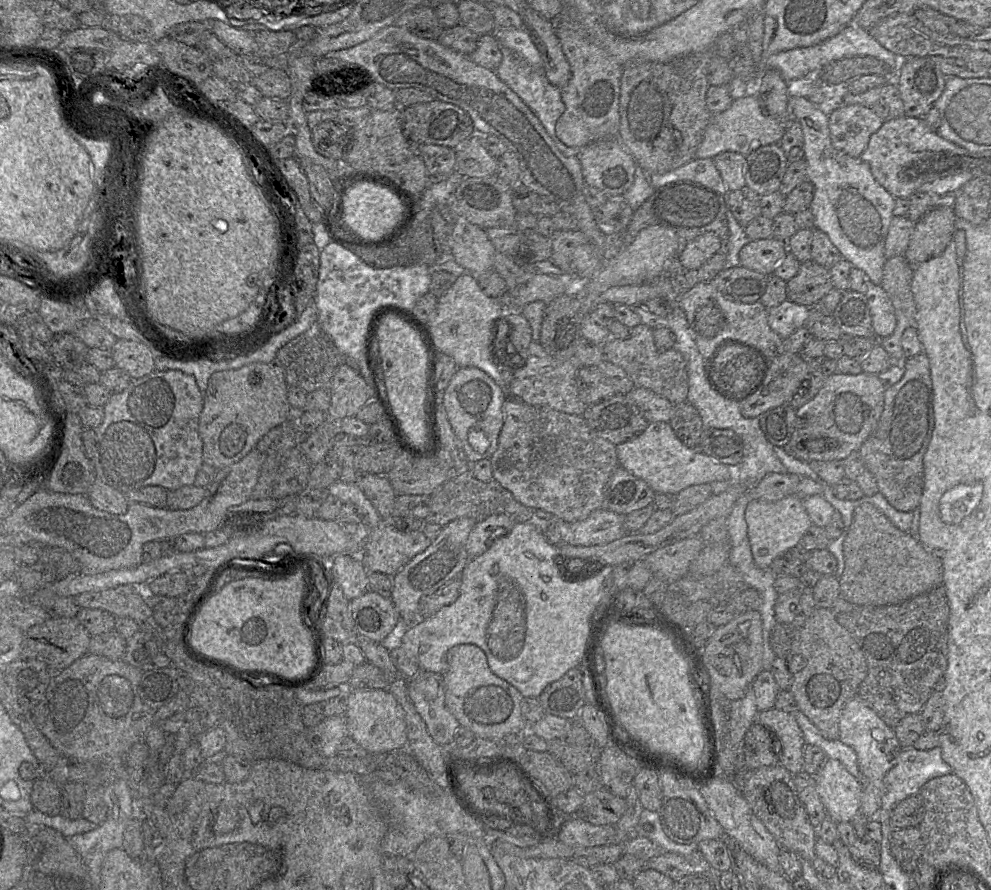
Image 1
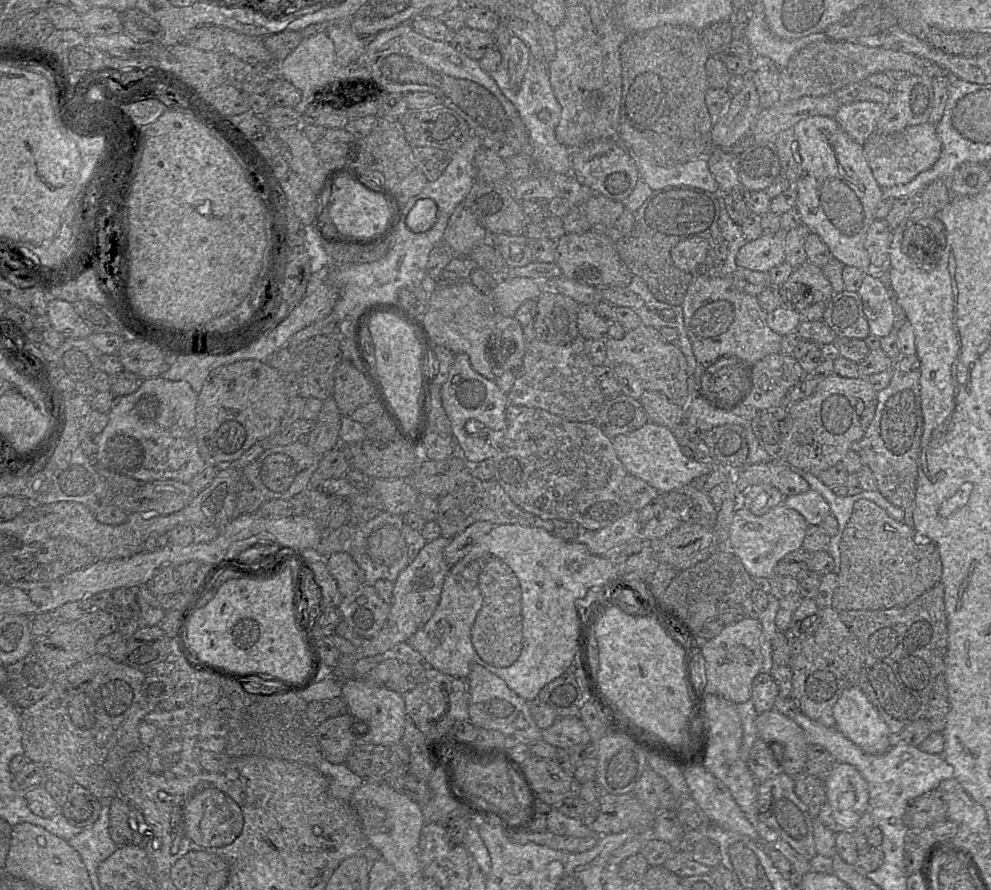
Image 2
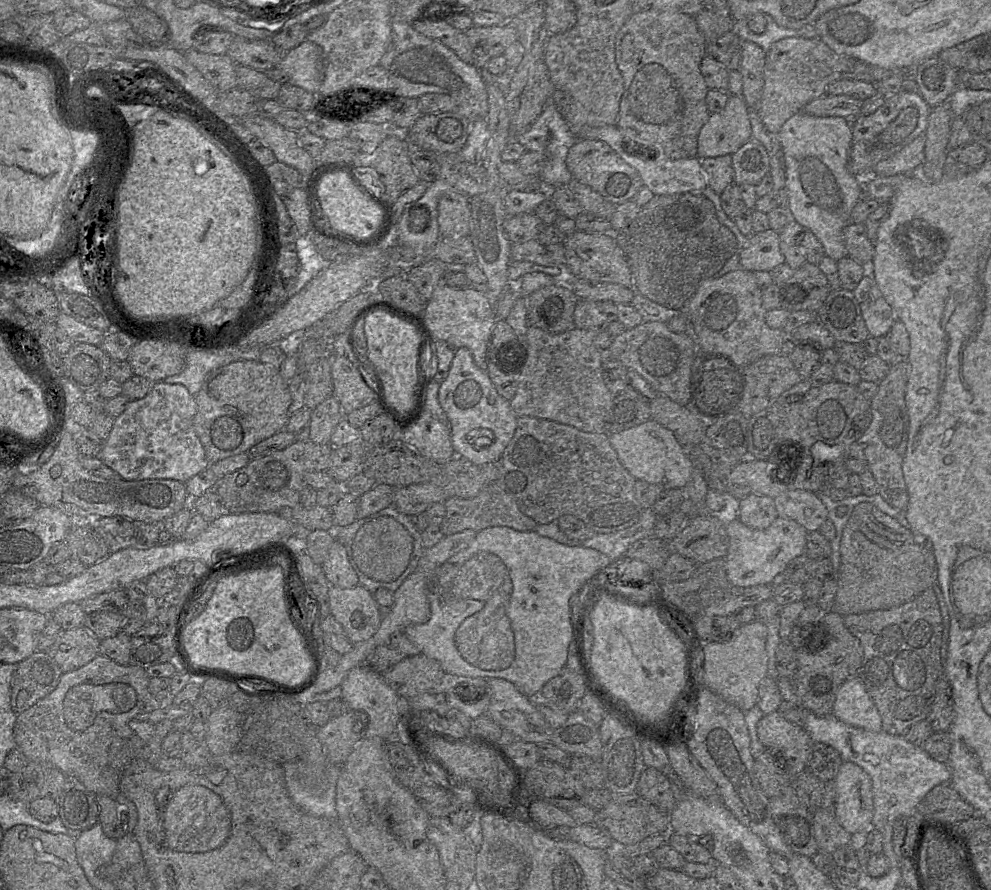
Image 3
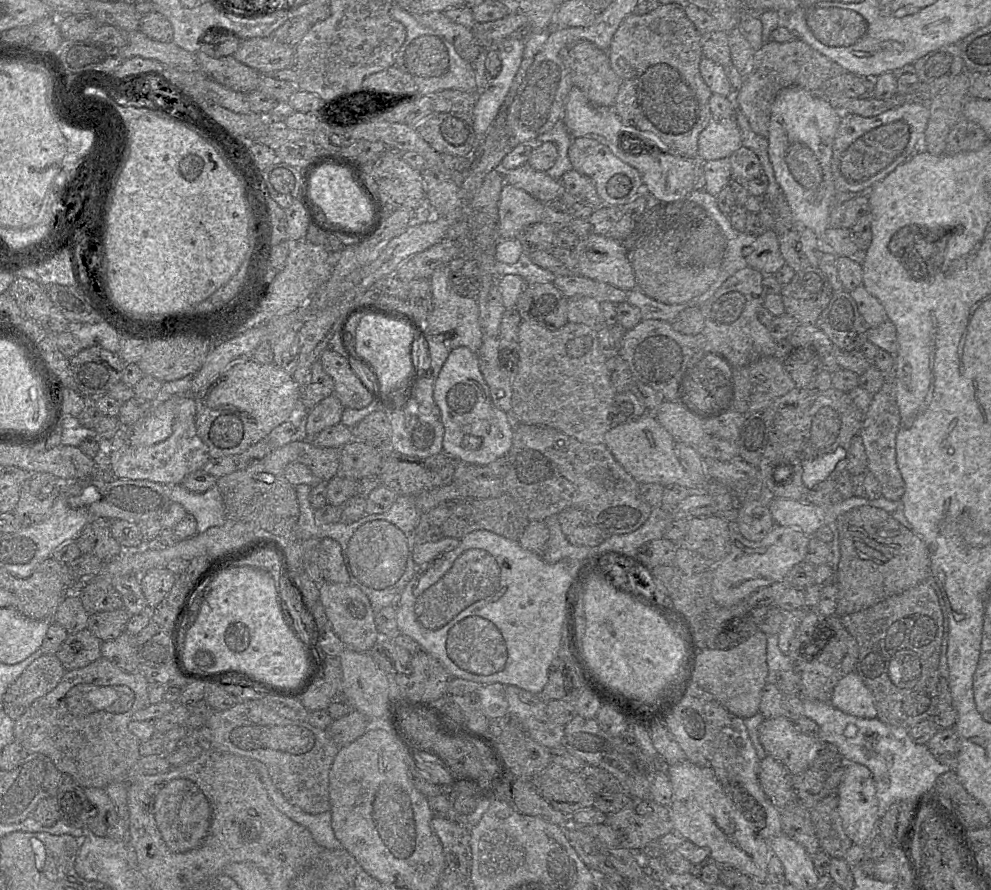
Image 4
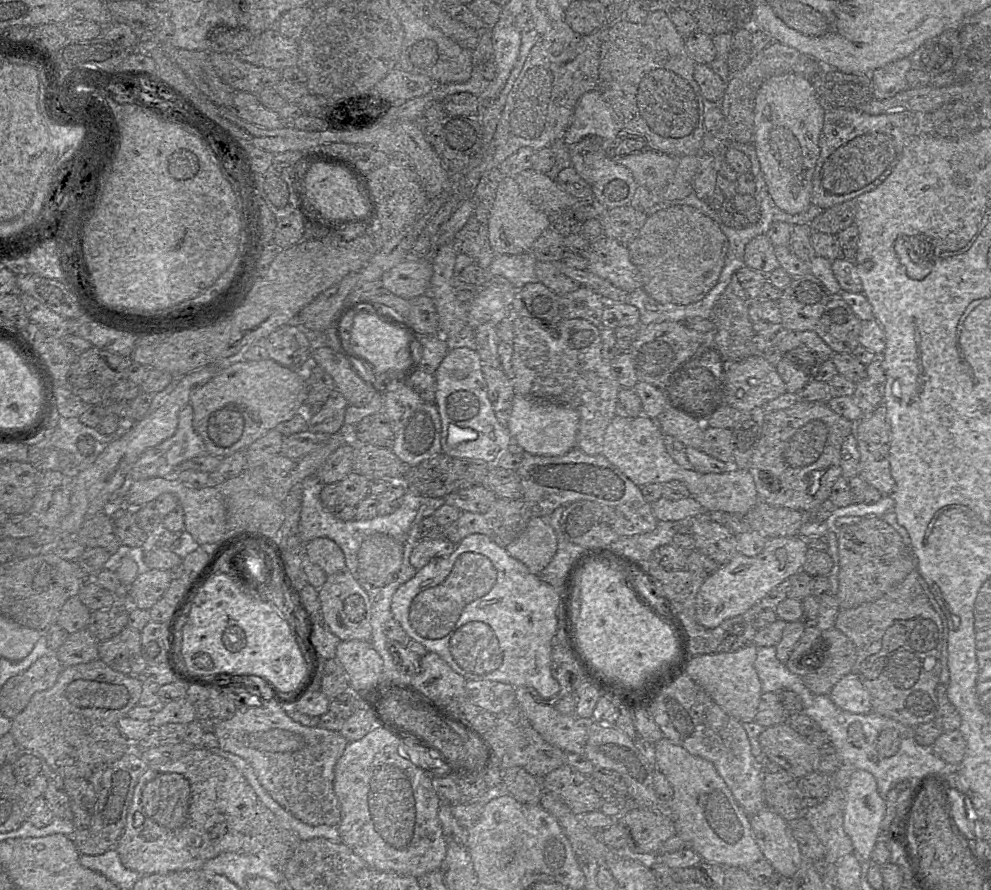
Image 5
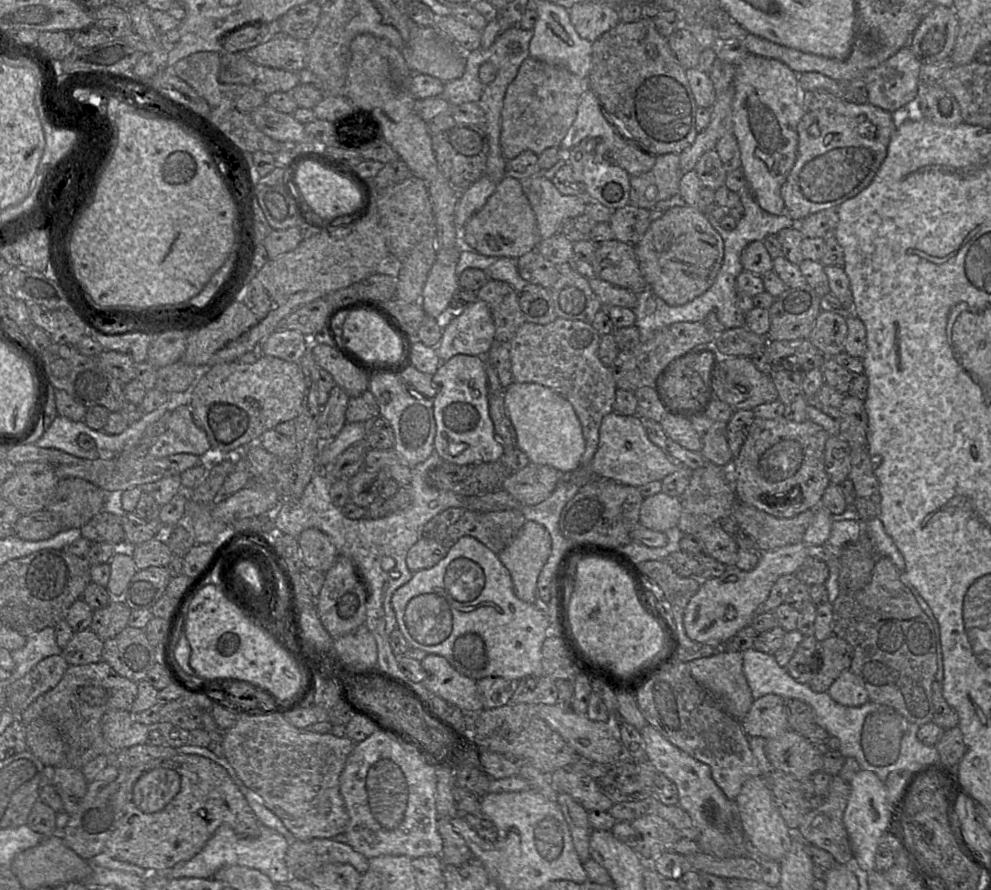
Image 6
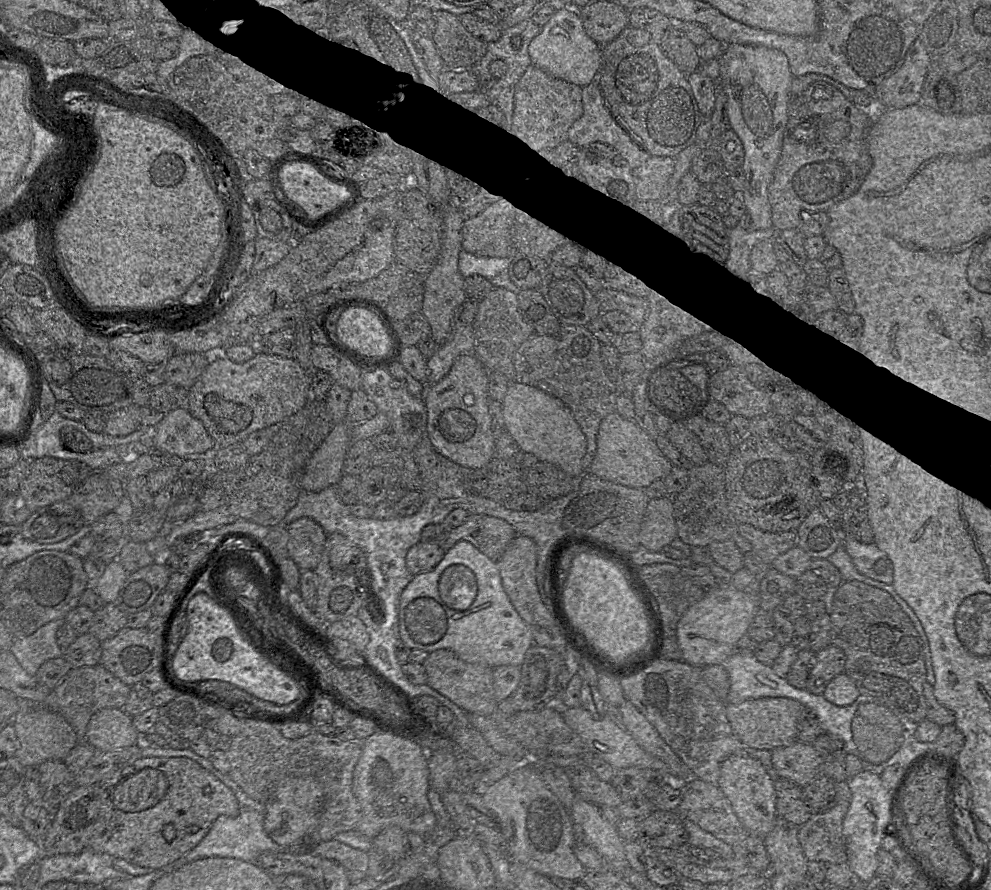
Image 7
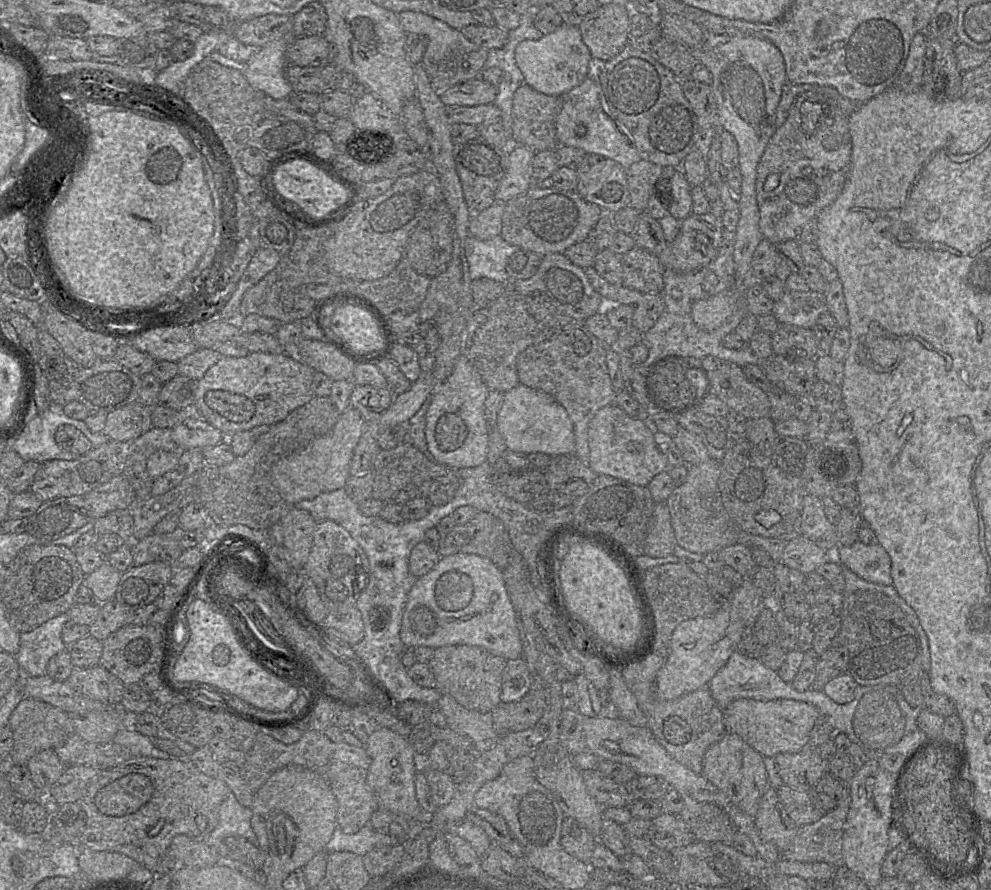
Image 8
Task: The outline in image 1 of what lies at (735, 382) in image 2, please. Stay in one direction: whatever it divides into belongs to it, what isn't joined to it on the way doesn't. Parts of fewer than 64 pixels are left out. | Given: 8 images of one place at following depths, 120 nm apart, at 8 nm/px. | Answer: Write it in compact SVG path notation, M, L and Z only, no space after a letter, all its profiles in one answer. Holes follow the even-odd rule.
M731 340L707 361L707 376L713 388L721 396L741 402L760 386L770 360L770 358L765 357L758 351Z

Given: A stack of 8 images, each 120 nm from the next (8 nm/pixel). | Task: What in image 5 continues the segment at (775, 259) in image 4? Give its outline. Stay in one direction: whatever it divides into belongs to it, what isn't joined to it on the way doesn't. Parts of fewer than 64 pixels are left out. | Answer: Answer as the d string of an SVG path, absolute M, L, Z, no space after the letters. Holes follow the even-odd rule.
M766 234L752 238L744 249L744 266L768 275L779 267L774 248Z

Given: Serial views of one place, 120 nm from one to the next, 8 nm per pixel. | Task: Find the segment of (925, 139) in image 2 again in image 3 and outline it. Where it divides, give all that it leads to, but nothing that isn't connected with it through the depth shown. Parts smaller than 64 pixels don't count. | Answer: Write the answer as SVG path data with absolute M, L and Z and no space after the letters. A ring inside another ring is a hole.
M925 135L915 138L891 157L880 161L873 169L873 175L888 177L897 174L911 174L925 160Z

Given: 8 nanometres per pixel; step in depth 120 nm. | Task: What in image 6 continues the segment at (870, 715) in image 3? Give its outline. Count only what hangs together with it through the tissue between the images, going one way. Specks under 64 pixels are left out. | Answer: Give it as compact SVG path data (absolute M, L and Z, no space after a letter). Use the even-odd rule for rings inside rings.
M843 671L828 689L828 694L837 703L858 707L869 701L869 695L861 681L850 671Z

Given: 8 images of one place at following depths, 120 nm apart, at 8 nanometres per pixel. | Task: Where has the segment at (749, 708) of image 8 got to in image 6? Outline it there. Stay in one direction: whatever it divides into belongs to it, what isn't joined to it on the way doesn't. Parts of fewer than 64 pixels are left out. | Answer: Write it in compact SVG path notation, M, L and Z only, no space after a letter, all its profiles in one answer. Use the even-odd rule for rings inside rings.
M767 694L754 700L748 713L740 721L745 734L770 739L790 729L785 701L776 694Z

